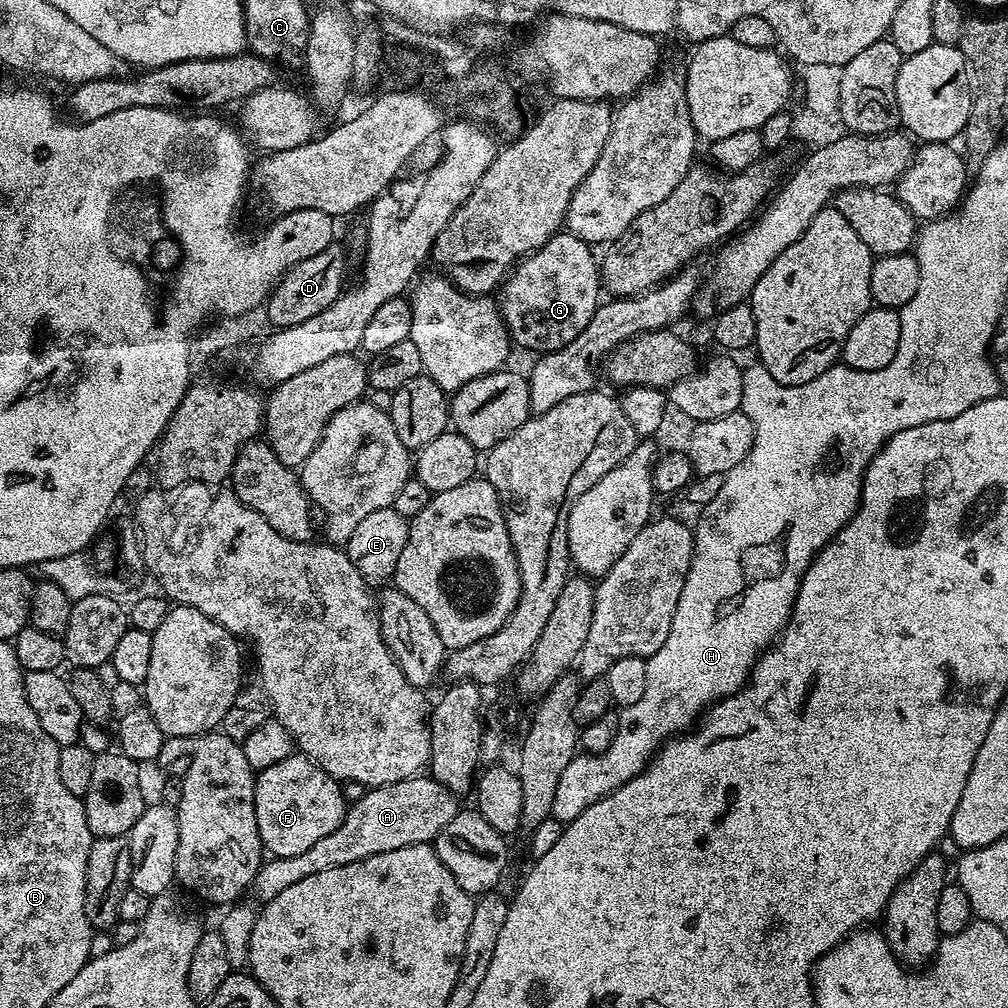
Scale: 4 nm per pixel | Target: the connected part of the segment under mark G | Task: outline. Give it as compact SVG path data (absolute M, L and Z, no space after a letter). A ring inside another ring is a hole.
M561 230L536 252L519 261L498 289L498 303L513 345L521 344L535 354L562 350L594 318L602 303L602 281L593 245Z

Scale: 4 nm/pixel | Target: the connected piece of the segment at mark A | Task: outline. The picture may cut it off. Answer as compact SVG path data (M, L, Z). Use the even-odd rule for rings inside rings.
M430 774L368 788L365 793L353 808L351 805L345 811L338 830L326 834L326 838L318 838L310 850L293 856L265 859L254 881L254 893L260 902L278 898L286 886L294 886L294 882L302 882L302 878L310 878L310 874L334 870L334 866L350 866L350 862L365 860L374 854L386 854L386 850L402 850L402 846L432 844L442 826L446 826L458 811L457 793L438 783Z

